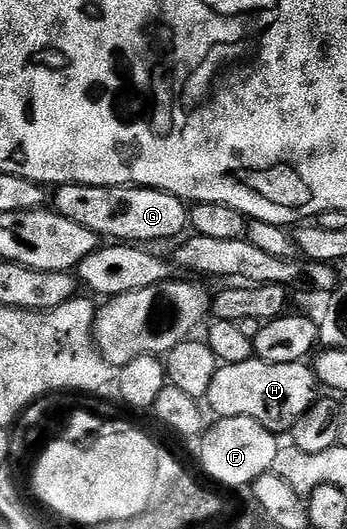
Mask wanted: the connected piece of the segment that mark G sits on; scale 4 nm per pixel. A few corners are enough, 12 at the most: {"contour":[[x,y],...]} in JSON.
{"contour":[[61,185],[54,212],[115,243],[182,238],[188,202],[134,185]]}

